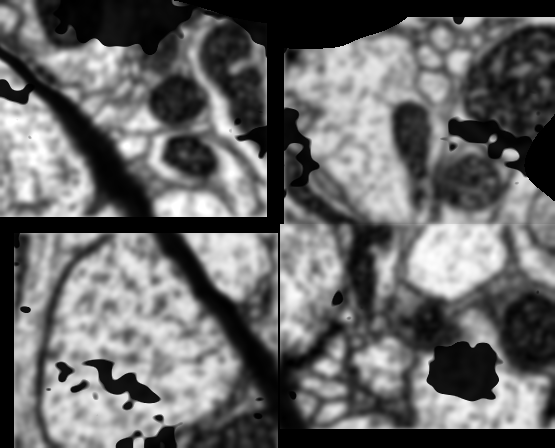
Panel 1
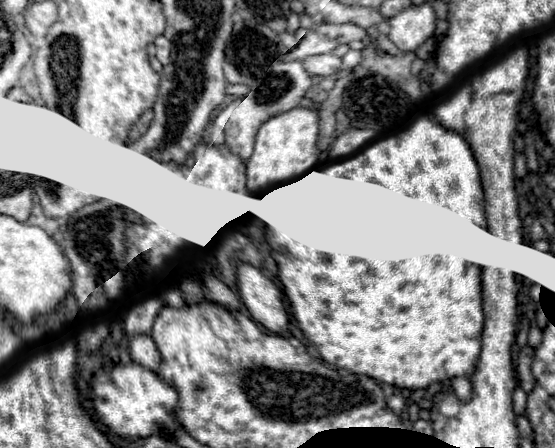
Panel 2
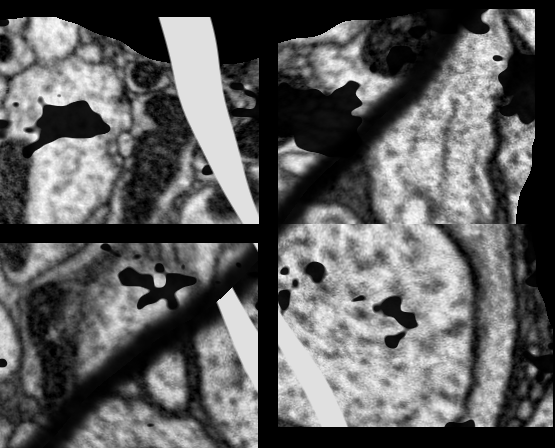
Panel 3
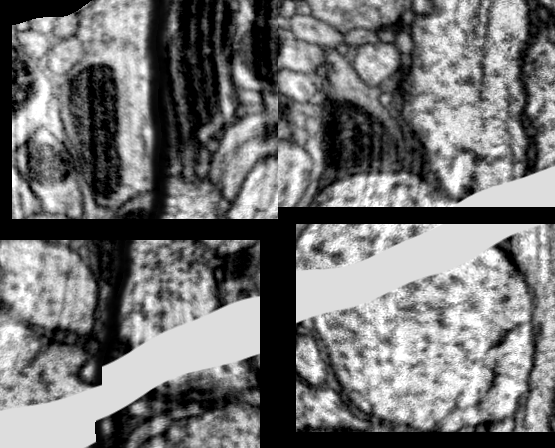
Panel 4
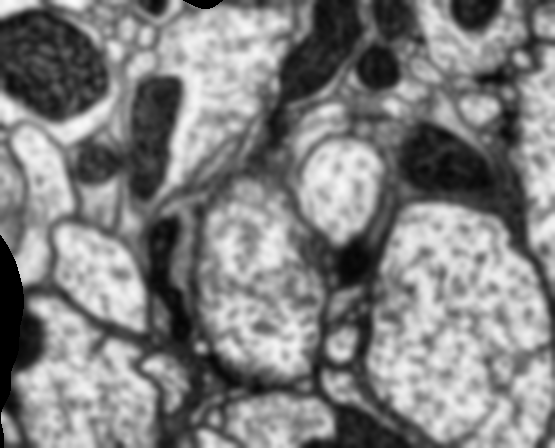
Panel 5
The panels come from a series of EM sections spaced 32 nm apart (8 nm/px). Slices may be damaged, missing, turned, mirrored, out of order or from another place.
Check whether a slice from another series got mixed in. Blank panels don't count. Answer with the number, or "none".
none

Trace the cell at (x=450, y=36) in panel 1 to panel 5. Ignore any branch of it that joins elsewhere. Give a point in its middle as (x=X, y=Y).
(x=126, y=29)

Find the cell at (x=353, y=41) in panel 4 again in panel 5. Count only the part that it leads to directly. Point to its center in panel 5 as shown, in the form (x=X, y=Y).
(x=461, y=83)

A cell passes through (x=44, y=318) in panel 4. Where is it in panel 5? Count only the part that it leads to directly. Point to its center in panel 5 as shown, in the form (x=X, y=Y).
(x=103, y=282)

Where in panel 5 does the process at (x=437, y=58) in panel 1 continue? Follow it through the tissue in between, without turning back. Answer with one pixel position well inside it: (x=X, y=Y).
(x=147, y=36)

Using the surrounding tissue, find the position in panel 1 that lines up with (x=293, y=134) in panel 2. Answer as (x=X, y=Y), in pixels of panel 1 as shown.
(x=181, y=212)

